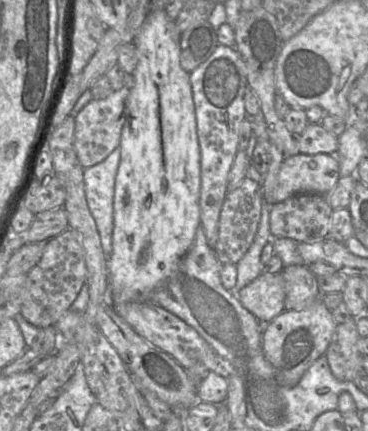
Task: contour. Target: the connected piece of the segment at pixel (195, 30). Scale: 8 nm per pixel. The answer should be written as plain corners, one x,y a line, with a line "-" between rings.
207,20
190,25
180,34
181,67
191,73
209,58
217,45
216,29

